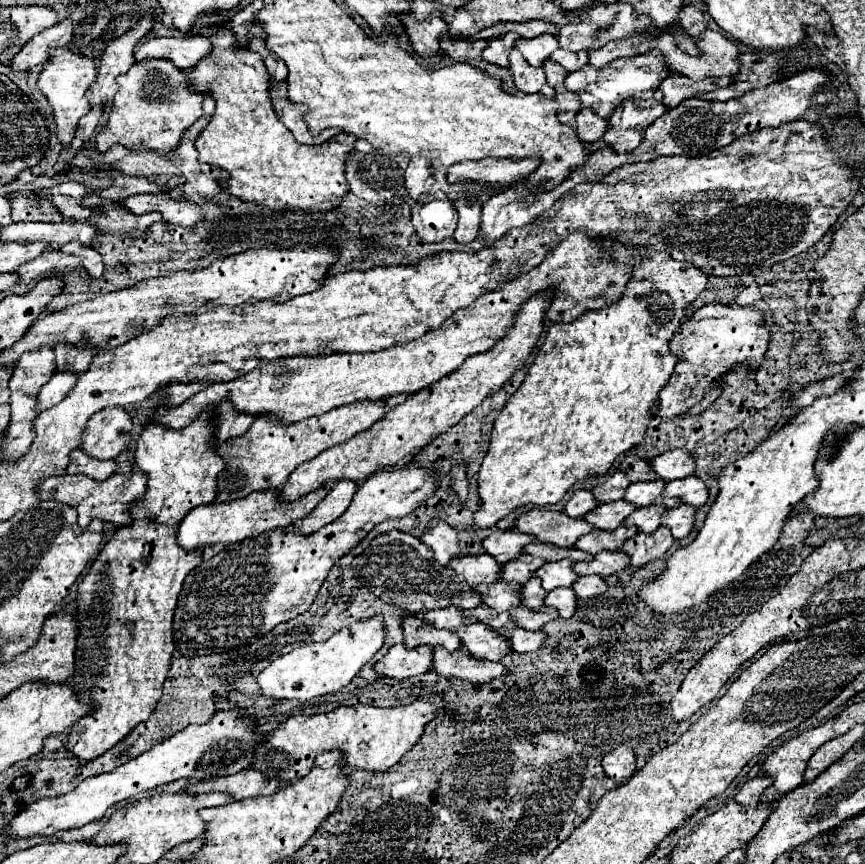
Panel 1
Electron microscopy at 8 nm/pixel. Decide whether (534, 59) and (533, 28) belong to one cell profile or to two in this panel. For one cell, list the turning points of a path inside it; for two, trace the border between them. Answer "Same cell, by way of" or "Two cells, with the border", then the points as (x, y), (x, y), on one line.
Two cells, with the border (520, 38), (533, 38), (545, 33), (550, 33), (551, 35), (556, 36)

